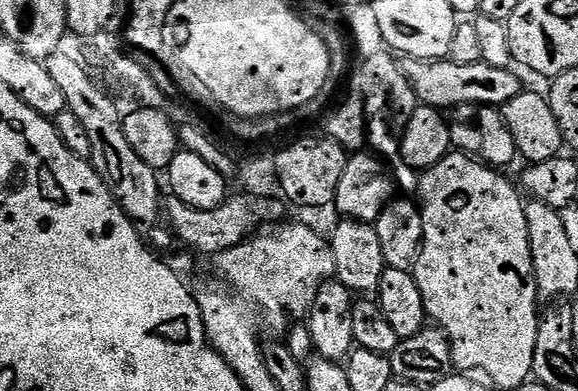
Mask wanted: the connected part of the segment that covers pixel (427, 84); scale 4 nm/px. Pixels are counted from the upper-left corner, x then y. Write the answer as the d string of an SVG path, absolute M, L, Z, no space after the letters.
M402 57L402 70L407 79L412 83L419 102L424 105L431 105L433 109L453 111L459 105L492 105L501 107L508 103L508 99L516 99L518 93L523 92L524 85L518 82L513 68L492 67L488 63L452 63L449 59L441 61L421 61L415 57Z

